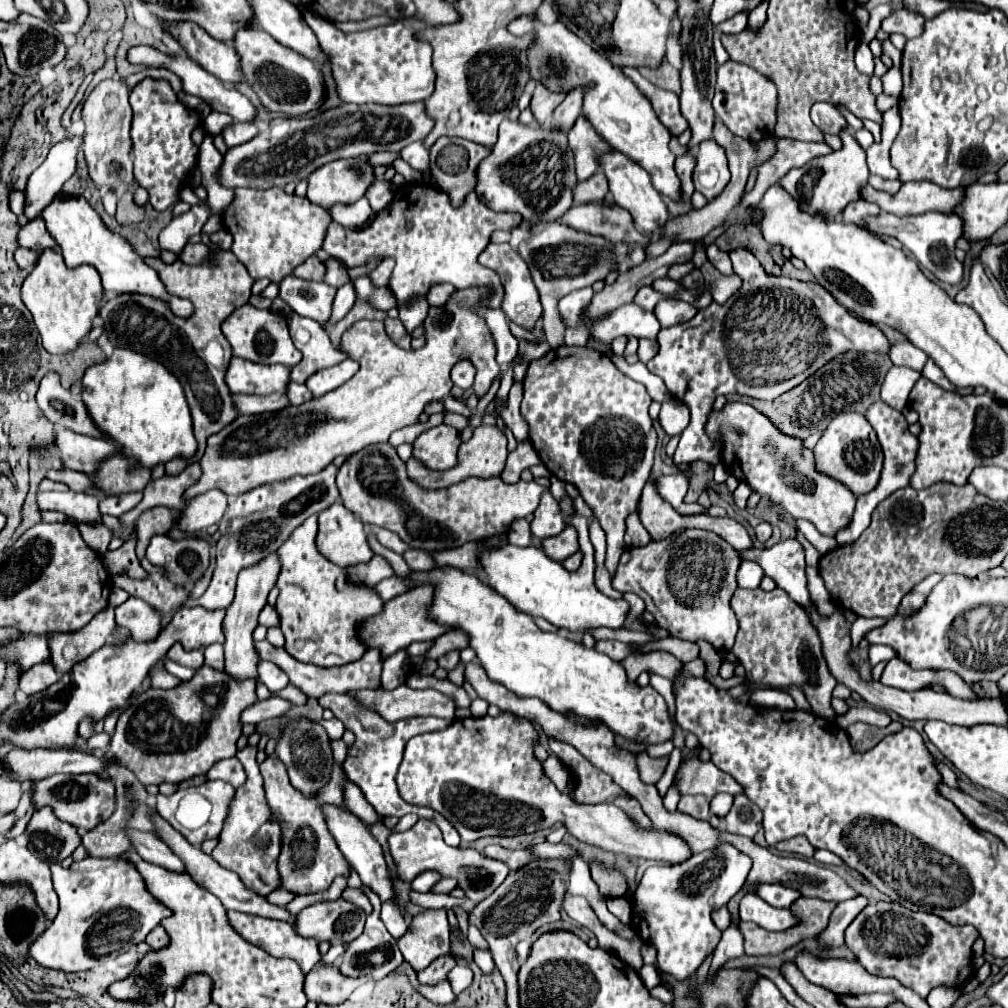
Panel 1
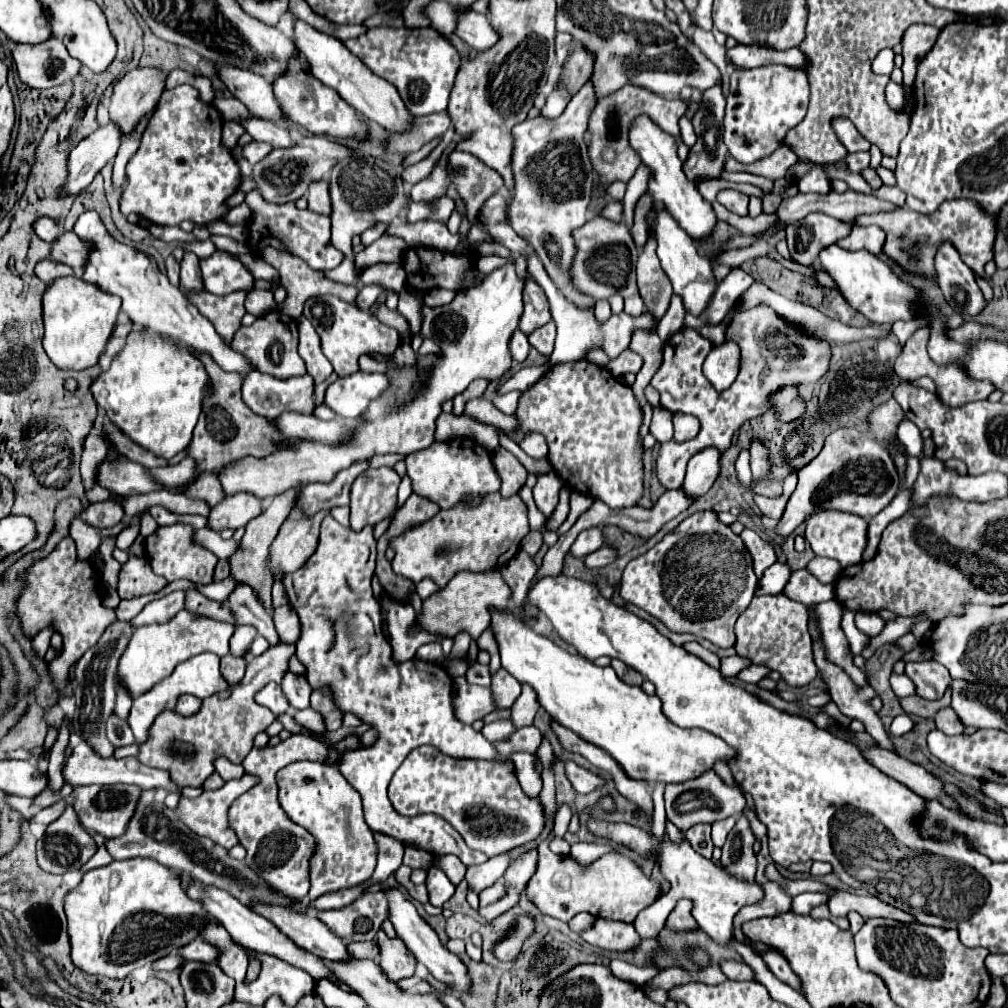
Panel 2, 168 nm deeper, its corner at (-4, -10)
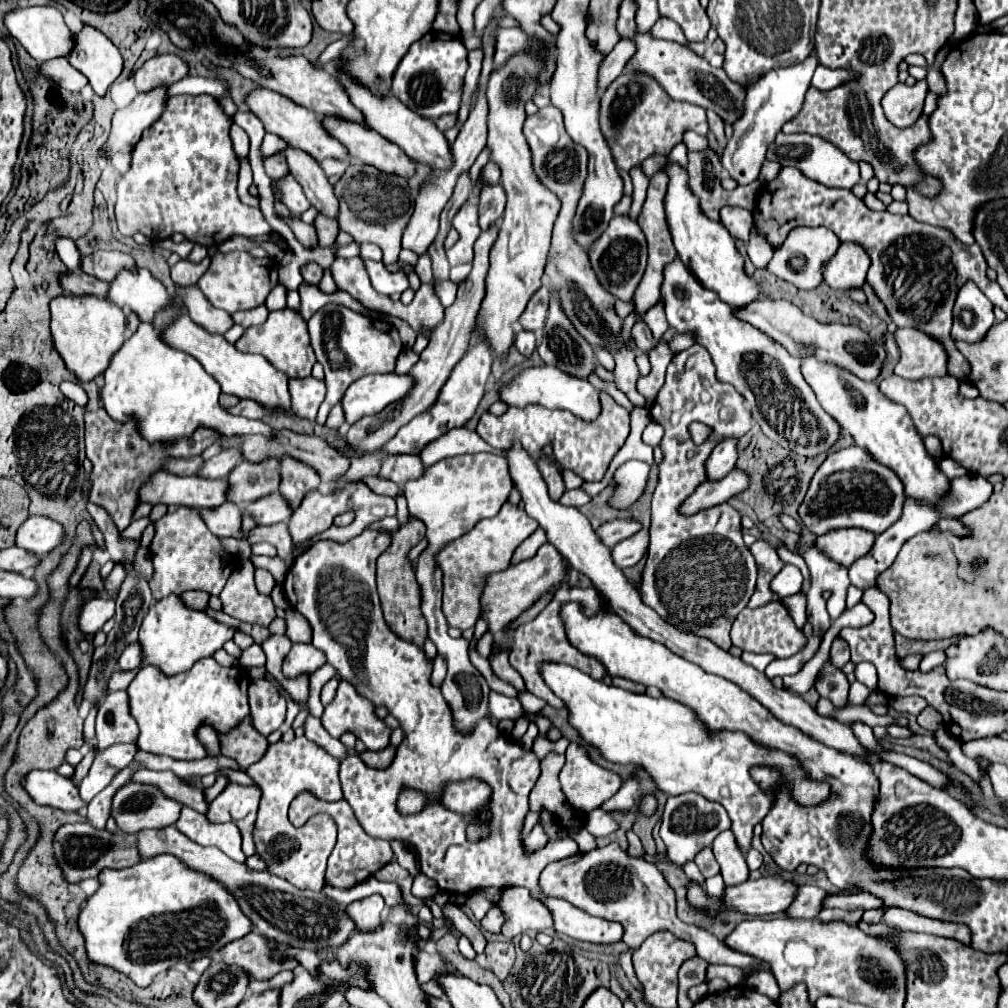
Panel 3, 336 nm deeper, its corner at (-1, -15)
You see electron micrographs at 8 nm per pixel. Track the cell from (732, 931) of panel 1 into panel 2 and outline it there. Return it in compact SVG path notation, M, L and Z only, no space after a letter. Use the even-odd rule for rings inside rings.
M762 881L760 883L764 895L762 899L758 899L756 903L750 903L750 905L744 905L736 917L734 917L734 935L738 941L742 941L744 945L750 943L750 939L746 935L742 935L742 923L754 919L754 917L762 917L762 915L778 915L778 913L786 913L790 911L790 899L784 891L780 891L780 887L776 883L770 883L770 881Z

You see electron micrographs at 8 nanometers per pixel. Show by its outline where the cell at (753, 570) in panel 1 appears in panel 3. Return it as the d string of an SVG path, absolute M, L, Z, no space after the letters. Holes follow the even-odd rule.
M785 564L785 568L779 572L779 576L775 576L775 582L771 584L771 588L775 588L775 592L779 592L779 598L791 596L803 588L803 574L799 572L799 568Z

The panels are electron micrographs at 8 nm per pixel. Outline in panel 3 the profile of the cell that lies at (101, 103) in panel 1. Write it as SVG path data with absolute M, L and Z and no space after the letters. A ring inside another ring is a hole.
M159 54L151 60L147 60L137 72L135 72L135 86L139 92L151 90L155 86L169 86L177 80L183 80L189 72L187 62L177 54Z

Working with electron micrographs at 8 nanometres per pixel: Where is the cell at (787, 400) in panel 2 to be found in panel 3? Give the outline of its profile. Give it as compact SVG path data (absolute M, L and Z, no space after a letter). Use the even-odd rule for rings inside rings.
M681 260L665 268L661 298L669 326L681 334L693 334L695 342L711 354L717 366L717 378L733 384L745 400L753 400L753 420L761 426L765 436L785 450L809 458L829 452L835 446L841 436L841 426L821 408L815 392L805 384L799 372L799 358L791 356L781 344L773 342L749 322L739 320L715 292L703 288L703 284L687 272Z

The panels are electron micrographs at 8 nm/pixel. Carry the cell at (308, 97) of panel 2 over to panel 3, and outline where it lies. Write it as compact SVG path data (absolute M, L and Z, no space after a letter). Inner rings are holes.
M323 118L327 130L333 136L339 136L353 158L375 166L381 172L391 172L401 178L415 176L415 160L411 160L397 144L385 140L379 132L367 130L361 124L347 124L347 120Z

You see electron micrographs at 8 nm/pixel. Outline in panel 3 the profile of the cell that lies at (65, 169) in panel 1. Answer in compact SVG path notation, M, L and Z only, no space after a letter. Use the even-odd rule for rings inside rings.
M157 86L149 92L137 94L127 108L117 110L107 142L109 154L115 154L119 150L131 150L139 142L143 130L159 120L167 106L167 100L167 86Z

